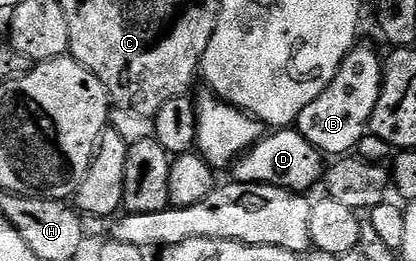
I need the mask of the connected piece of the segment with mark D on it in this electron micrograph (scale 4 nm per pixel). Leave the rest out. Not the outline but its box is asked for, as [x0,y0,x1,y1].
[230,128,324,194]

